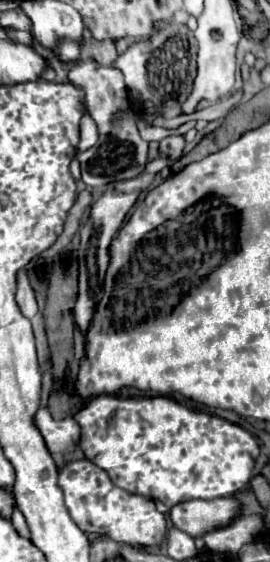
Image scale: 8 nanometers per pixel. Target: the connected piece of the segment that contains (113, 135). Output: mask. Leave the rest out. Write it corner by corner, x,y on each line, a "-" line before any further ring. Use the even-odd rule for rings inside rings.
96,60
78,62
76,68
70,70
70,82
84,90
84,100
90,116
98,124
100,138
98,142
82,152
76,154
82,166
82,182
90,188
104,188
118,180
130,180
144,172
148,162
148,142
144,142
136,128
136,116
128,104
128,90
124,84
124,76
114,66
102,66

